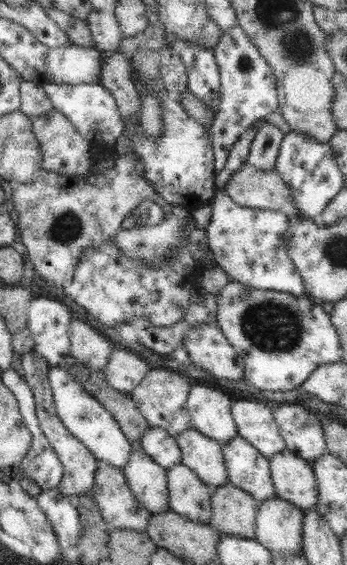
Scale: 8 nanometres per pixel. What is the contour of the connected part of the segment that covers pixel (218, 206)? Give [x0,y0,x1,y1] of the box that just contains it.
[206,189,305,296]

